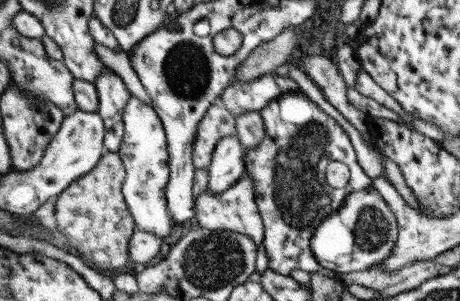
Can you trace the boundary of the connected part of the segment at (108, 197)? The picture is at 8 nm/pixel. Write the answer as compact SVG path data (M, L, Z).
M105 152L87 174L74 180L55 198L55 220L71 249L87 263L113 274L130 260L128 244L136 224L122 194L126 168L119 153Z

